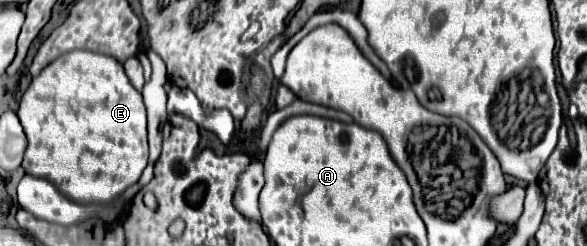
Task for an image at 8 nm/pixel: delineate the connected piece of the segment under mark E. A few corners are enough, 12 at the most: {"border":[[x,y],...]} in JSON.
{"border":[[97,52],[20,99],[23,170],[109,204],[148,164],[141,90]]}

